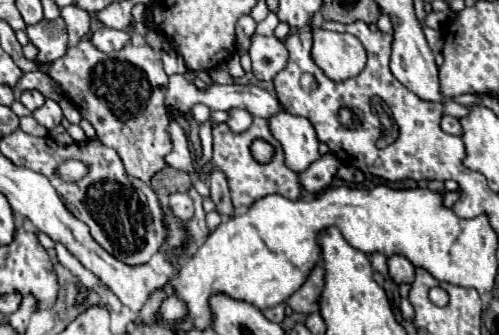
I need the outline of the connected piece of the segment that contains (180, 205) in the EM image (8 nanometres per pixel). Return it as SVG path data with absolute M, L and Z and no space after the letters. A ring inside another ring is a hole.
M174 192L170 194L168 198L168 208L172 210L174 216L178 216L182 222L190 220L192 214L194 214L194 208L192 208L192 200L188 194L180 194L180 192Z

